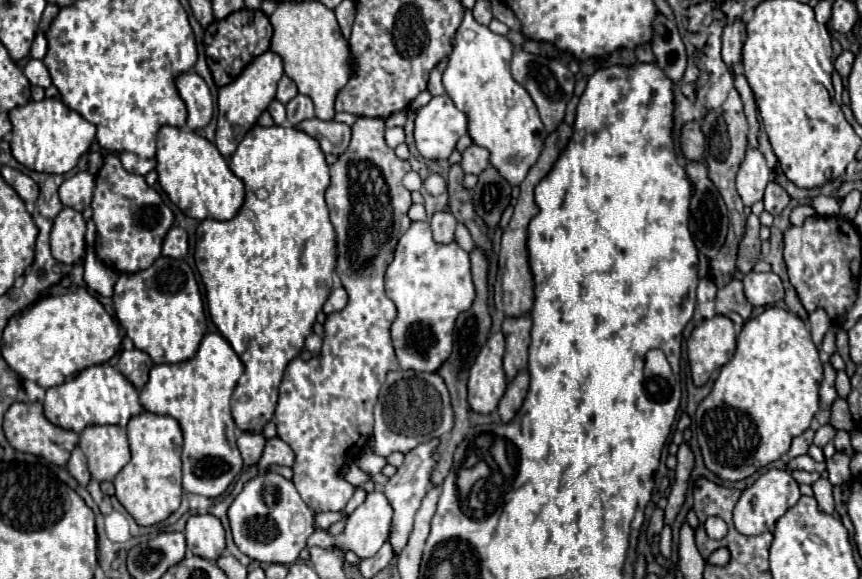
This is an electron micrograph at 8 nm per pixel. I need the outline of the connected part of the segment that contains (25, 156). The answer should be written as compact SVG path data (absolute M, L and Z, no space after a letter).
M43 99L39 103L29 101L27 105L15 107L9 113L13 131L11 131L11 153L13 157L31 171L63 175L71 171L79 157L89 151L95 139L95 125L79 117L73 109L59 99Z

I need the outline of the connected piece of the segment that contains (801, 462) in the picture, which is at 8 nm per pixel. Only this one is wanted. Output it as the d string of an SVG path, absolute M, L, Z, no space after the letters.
M784 455L784 460L787 464L787 471L805 470L805 471L816 471L822 473L826 470L825 461L818 463L813 461L809 455L799 455L799 457L790 459L788 455Z

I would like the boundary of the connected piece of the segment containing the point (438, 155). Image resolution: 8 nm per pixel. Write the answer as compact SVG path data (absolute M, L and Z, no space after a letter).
M447 95L433 97L425 107L417 109L415 145L425 159L449 159L457 139L465 133L465 113Z

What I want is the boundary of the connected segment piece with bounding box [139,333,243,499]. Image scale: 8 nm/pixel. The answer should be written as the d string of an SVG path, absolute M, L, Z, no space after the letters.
M207 333L193 359L175 365L155 365L147 385L139 391L145 411L171 415L183 431L183 489L215 499L227 491L241 473L243 461L235 445L237 427L231 417L231 395L243 373L243 363L219 333Z

